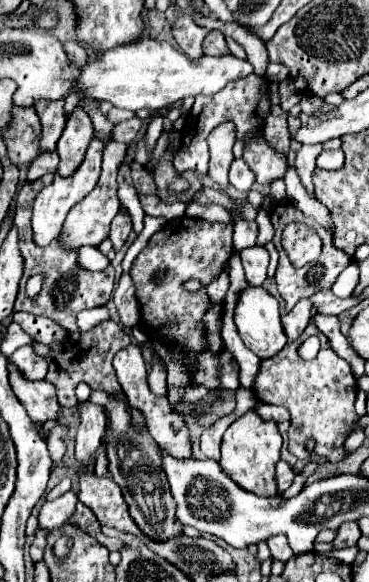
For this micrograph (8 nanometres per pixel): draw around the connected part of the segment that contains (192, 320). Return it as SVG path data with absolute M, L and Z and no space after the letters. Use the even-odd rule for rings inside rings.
M178 218L170 220L160 232L152 236L148 246L136 256L132 264L132 280L136 286L136 298L140 304L140 326L152 338L162 338L176 348L186 352L186 360L192 360L194 354L206 350L202 316L206 314L208 294L206 286L218 278L224 262L230 258L232 248L232 230L234 222L206 222L196 218ZM190 278L202 282L198 292L186 292L182 284Z

